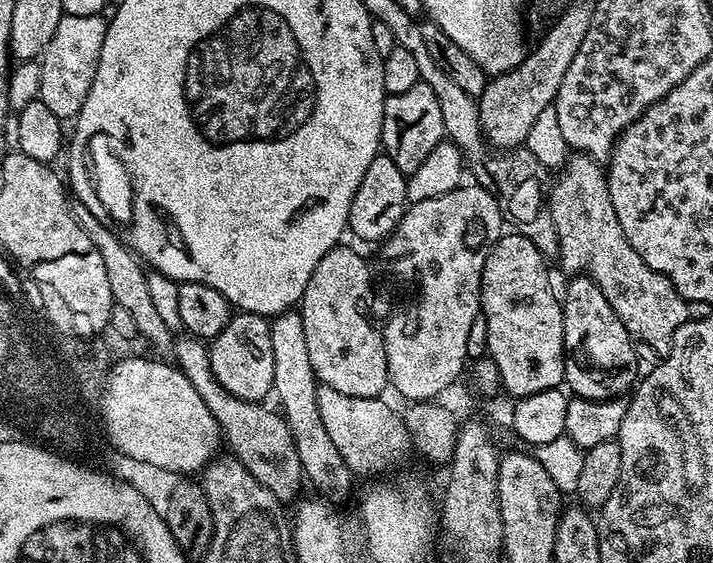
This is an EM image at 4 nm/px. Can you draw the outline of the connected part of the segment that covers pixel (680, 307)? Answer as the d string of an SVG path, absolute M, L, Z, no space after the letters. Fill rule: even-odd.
M583 154L569 155L560 174L560 181L553 188L551 185L546 192L546 207L556 231L558 261L568 274L583 273L597 284L602 294L606 294L606 302L610 302L614 314L618 314L626 326L633 342L640 346L645 344L652 352L667 353L672 344L672 335L689 319L688 301L681 298L670 278L650 270L650 266L638 258L638 250L626 242L626 234L622 234L622 226L618 226L618 214L614 214L614 202L610 202L605 169L597 161Z

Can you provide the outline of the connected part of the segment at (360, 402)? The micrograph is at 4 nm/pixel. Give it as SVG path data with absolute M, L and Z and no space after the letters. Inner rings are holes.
M320 384L316 390L318 398L318 414L322 414L322 422L326 425L329 438L334 441L338 454L342 454L342 462L350 466L357 476L372 476L375 472L384 472L392 468L410 450L410 428L404 420L380 396L370 398L354 398L350 394L342 394L342 390L334 390L330 386Z

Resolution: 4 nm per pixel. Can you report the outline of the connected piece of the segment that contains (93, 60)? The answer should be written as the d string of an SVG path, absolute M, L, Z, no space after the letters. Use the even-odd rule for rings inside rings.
M68 15L59 20L54 37L47 44L40 63L40 92L38 98L61 120L73 119L93 85L105 41L107 21L101 15Z

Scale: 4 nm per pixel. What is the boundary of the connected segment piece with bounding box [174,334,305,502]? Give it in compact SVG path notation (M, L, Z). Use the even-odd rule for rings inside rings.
M180 334L174 340L174 363L186 378L190 378L190 386L198 390L202 402L210 406L210 414L220 423L220 434L225 445L228 444L231 455L240 461L241 466L254 474L262 486L266 486L281 502L295 501L301 495L300 484L305 483L302 462L298 462L298 450L294 450L294 438L290 434L290 426L279 411L271 412L263 408L263 403L254 400L234 398L214 378L208 361L209 345L198 336Z

